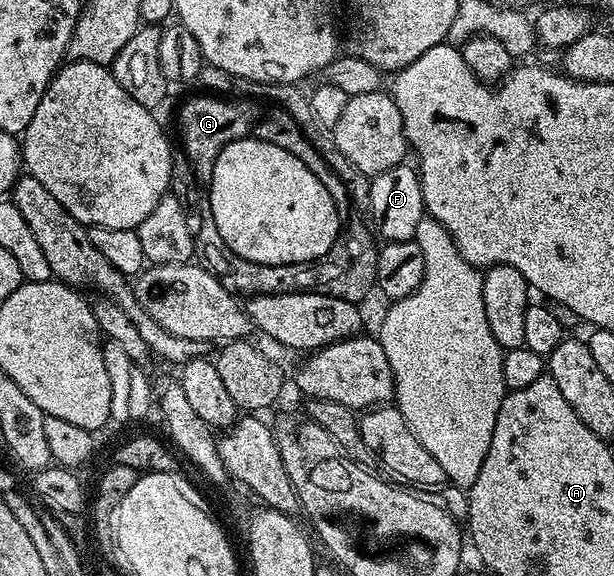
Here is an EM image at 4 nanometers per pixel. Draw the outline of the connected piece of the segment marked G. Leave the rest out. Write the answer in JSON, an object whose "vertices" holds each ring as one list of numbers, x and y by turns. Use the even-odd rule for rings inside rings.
{"vertices":[[194,96,190,99,188,99,180,108,180,112,176,114,176,120,178,116,178,124,180,126,180,136,182,138,182,146,184,148,184,152,189,160,189,162,192,164,194,168,194,172,197,176,197,178,202,181,202,184,208,184,212,178,212,170,215,168,215,162,216,158,220,154,220,150,224,148,224,146,230,144,234,140,240,140,245,136,251,135,251,132,257,127,258,121,261,119,261,113,262,108,259,107,256,103,250,101,250,100,240,100,238,102,234,100,226,100,224,98,218,98,216,96]]}

